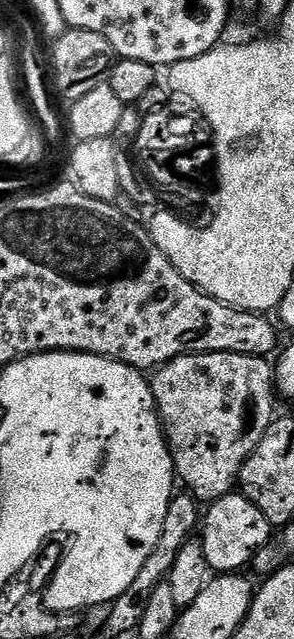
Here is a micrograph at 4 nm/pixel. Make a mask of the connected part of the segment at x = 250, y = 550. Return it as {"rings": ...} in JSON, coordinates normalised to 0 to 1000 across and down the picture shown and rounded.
{"rings":[[[796,770],[707,787],[677,825],[677,847],[690,851],[690,870],[704,870],[704,883],[718,883],[728,895],[799,898],[857,881],[861,872],[912,851],[932,834],[935,826],[908,808],[895,808],[833,773]]]}

